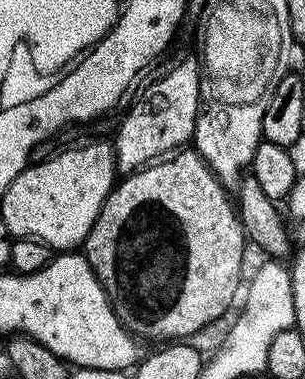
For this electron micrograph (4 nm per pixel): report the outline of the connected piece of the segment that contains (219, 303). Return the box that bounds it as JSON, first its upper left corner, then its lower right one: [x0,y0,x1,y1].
[84,147,248,343]

